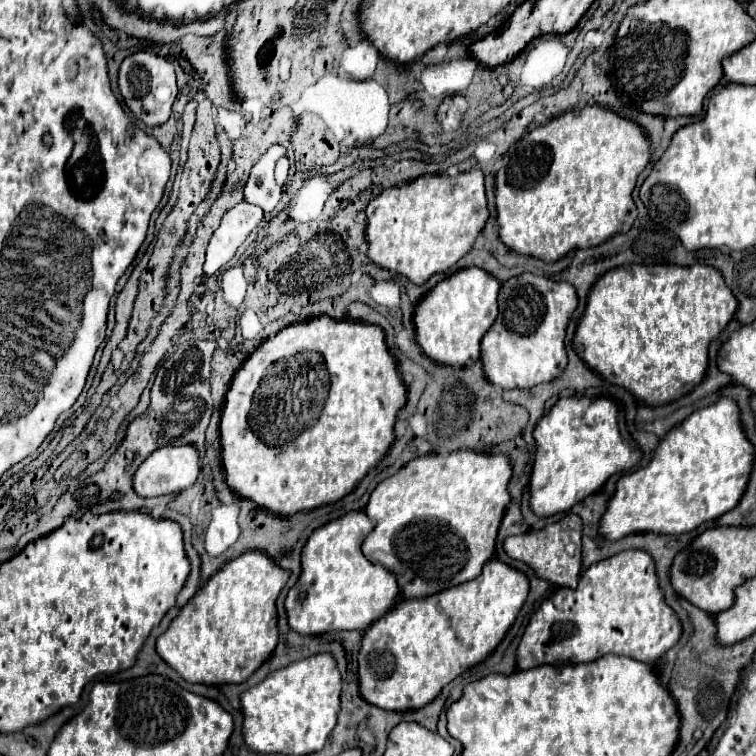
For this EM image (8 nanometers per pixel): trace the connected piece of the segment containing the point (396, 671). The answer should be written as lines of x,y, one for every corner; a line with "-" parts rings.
494,557
482,567
478,579
470,583
460,583
458,587
450,587
426,599
400,599
386,615
382,615
382,619
372,623
362,633
362,647
358,651
360,695
386,711
408,711
426,707
430,701
436,699
444,685
462,675
468,667
484,661
496,649
508,627
514,623
520,607
526,601
526,595
526,575

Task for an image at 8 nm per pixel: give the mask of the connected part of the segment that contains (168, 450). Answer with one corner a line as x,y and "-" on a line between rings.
182,445
182,447
160,447
152,455
148,455
142,465
136,469
132,487
140,497
160,497
160,495
174,495
180,493
188,487
194,485
196,477
200,473
200,463
198,463
198,453
192,445

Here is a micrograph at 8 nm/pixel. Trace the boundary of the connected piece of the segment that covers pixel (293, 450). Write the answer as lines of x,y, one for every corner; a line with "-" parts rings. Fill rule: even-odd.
320,315
308,321
292,323
284,329
280,329
276,335
268,337
258,349
242,363
242,367
234,373
234,379
228,387
222,415
220,415
220,445
222,445
222,467
224,467
224,477
228,487
242,499
250,499
258,507
290,517
300,511
310,511
320,505
336,503
344,495
348,495
358,481
368,473
370,467
374,467
390,449
394,443
394,423
396,423
396,413
400,407
406,403
406,387
400,379
400,373
396,369
396,361
390,355
386,341
384,341
384,331
380,327
374,327
370,323
362,321
350,321
350,319
332,319
328,315

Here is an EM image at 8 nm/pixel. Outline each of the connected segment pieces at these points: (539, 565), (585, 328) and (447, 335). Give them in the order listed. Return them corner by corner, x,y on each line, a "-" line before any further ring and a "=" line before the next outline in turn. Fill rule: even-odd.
572,515
570,517
564,517
552,525
546,525
544,529
540,531
528,531
524,535
518,535
518,537
508,537
504,541
504,551
508,557
512,559
520,559
524,563
528,563
536,575
548,583
554,583
558,587
568,587
568,589
574,589
574,585
578,583
578,577
580,577
580,571
582,571
582,555
580,555
580,549
582,549
582,523
580,519
576,521
576,529
568,529
568,521
576,521
=
626,265
626,267
616,267
614,271
608,271
606,275
602,275
592,285
592,289
588,293
586,311
584,311
584,315
578,321
572,345
574,345
574,351
578,353
578,357
594,373
602,375
606,381
628,389
636,399
640,399
640,401
644,401
648,405
668,405
668,403
678,401
680,397
688,395
704,379
704,373
706,373
706,367
708,367
708,345
728,325
728,321
736,313
736,307
738,307
736,297
732,295
728,285
724,283
722,273
718,269
714,269
714,267
710,267
710,265
690,265
690,267
680,267
680,265
=
480,267
456,271
440,281
418,305
414,313
416,343
426,357
442,365
462,367
480,359
480,339
492,327
498,315
498,289
500,281

